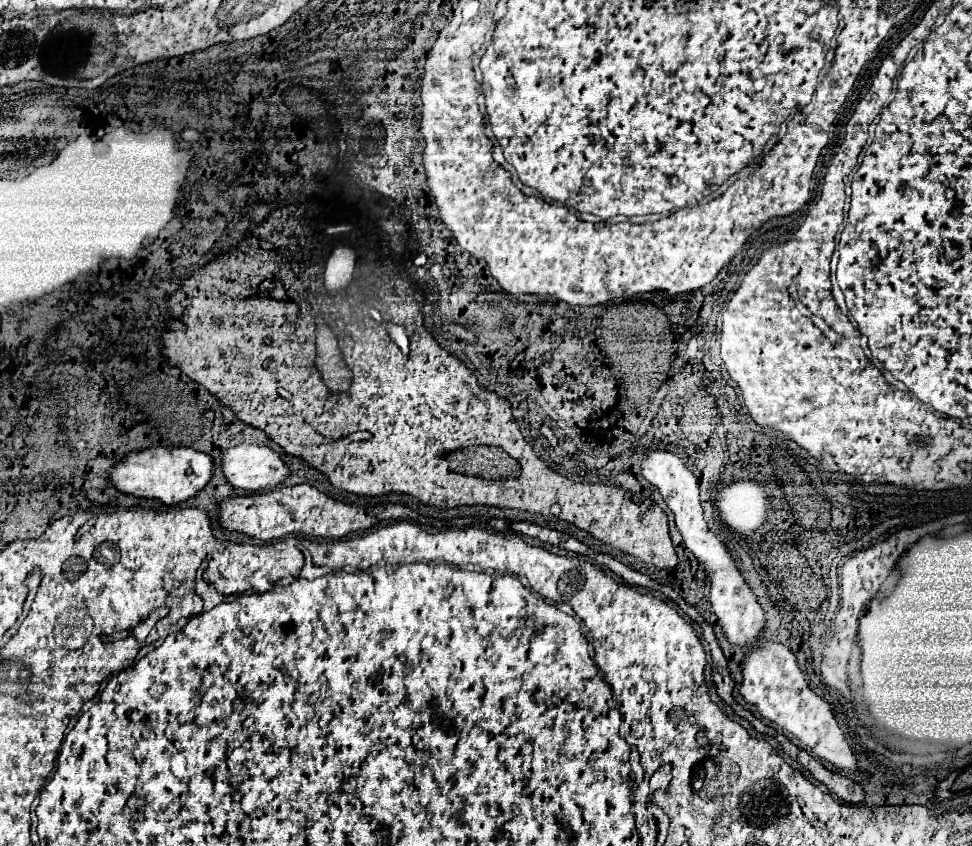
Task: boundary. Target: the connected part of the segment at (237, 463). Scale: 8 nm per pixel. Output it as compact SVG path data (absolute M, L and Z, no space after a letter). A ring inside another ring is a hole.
M238 444L222 452L222 470L234 488L262 490L278 486L288 474L288 466L268 446Z

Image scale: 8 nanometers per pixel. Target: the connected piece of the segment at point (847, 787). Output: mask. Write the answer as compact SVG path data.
M800 750L797 761L805 767L818 782L822 782L830 792L834 792L840 800L848 804L858 804L864 800L864 790L860 784L852 782L850 778L836 774L828 768L824 768L818 760L814 760L806 751Z

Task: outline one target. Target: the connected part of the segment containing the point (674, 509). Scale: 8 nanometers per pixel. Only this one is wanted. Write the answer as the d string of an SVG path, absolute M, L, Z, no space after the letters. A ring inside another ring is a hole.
M650 450L640 464L640 474L660 492L660 496L668 504L670 512L674 514L674 524L676 524L678 532L682 534L684 546L698 560L702 560L708 576L710 576L710 582L712 582L710 604L712 604L712 610L718 616L718 620L720 620L720 624L726 632L728 642L732 642L736 646L754 644L756 638L760 636L760 632L764 630L764 610L756 602L752 590L744 582L742 574L736 568L736 562L732 560L732 556L728 554L724 544L706 526L704 512L702 512L702 506L700 506L700 498L698 498L696 476L684 466L684 462L676 454L666 452L666 450Z

